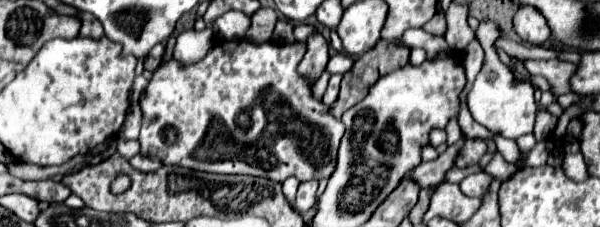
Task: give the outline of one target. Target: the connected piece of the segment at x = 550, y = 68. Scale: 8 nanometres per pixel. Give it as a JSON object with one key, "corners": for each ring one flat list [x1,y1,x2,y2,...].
{"corners":[[558,58,552,60,524,60,524,68,530,74,544,76,556,94,568,94,570,88,566,88,566,80,570,80,570,72,574,72,574,64,560,62]]}

